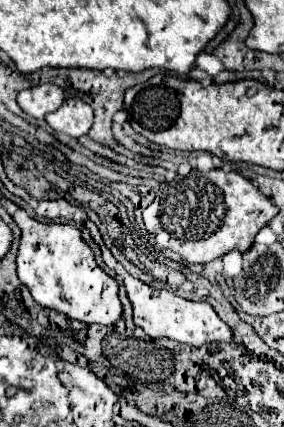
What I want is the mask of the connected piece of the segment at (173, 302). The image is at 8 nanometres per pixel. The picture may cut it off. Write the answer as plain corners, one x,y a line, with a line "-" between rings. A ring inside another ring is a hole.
112,253
110,255
102,255
106,265
110,269
114,269
122,281
124,281
124,287
126,287
126,295
128,299
132,301
132,319
138,327
142,327
150,337
168,337
168,339
174,339
178,343
184,343
184,345
194,345
194,347
200,347
200,345
206,345
210,341
226,341
230,343
232,341
232,331
230,327
216,315
216,311
212,309
212,305
208,303
200,303
200,301
188,301
188,299
182,299
178,297
174,291
168,291
168,289
156,289
136,277
132,277
114,257

